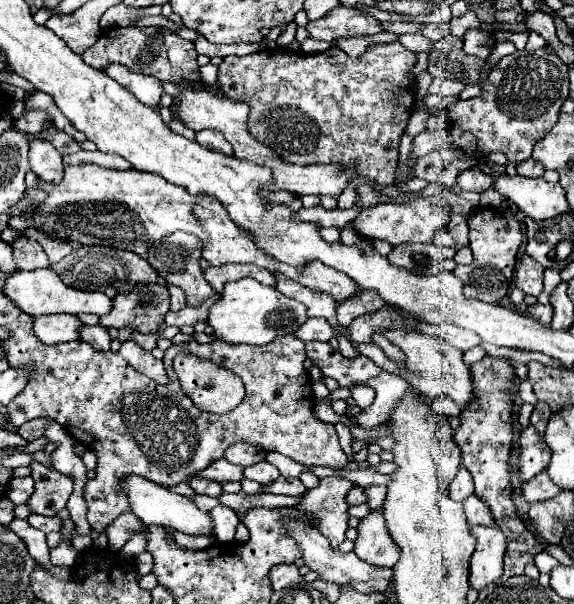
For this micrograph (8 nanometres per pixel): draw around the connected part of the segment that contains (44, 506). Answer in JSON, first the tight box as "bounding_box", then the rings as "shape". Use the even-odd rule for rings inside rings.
{"bounding_box":[28,462,72,516],"shape":[[[32,462],[30,466],[32,478],[36,482],[36,492],[28,500],[28,506],[36,514],[56,516],[56,512],[66,506],[72,494],[72,478],[38,462]]]}

